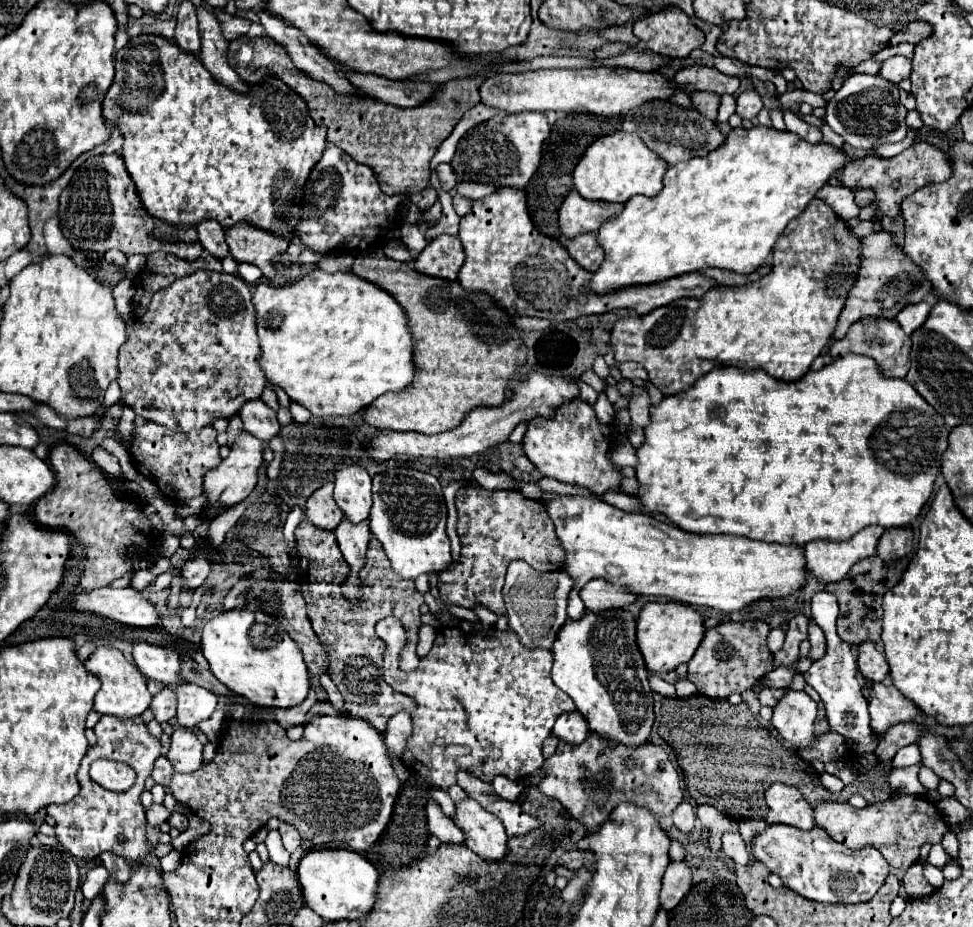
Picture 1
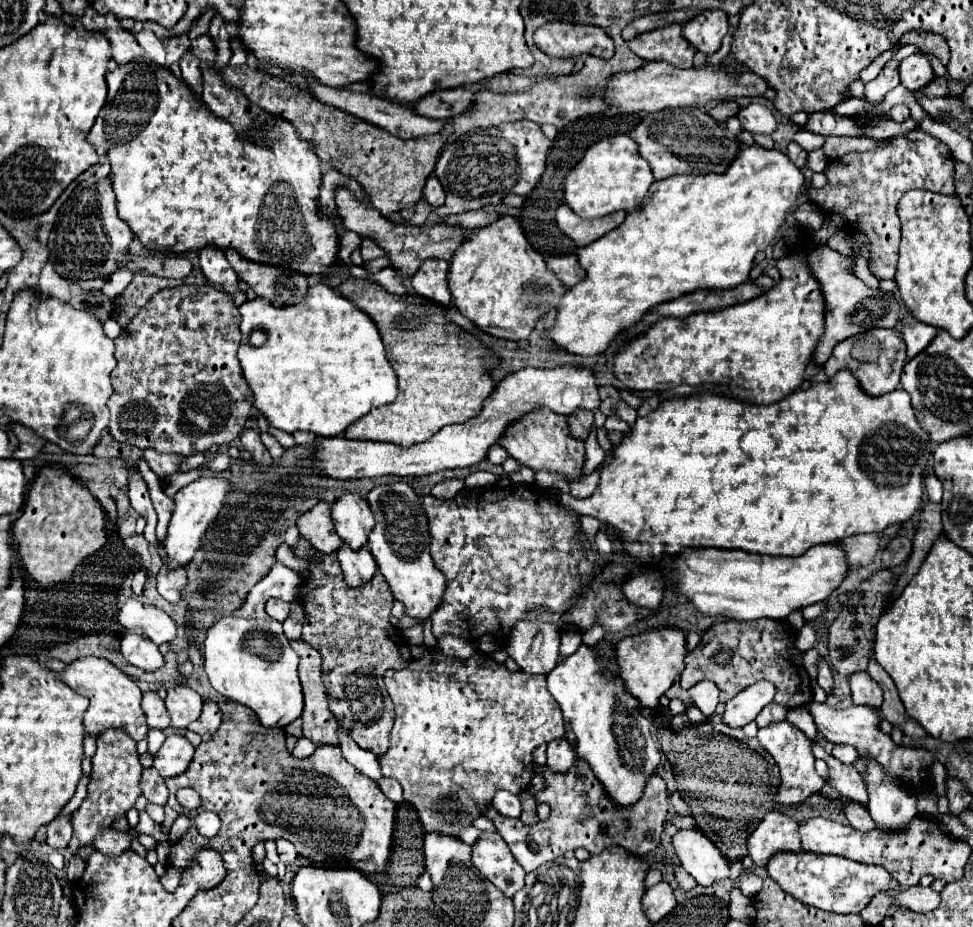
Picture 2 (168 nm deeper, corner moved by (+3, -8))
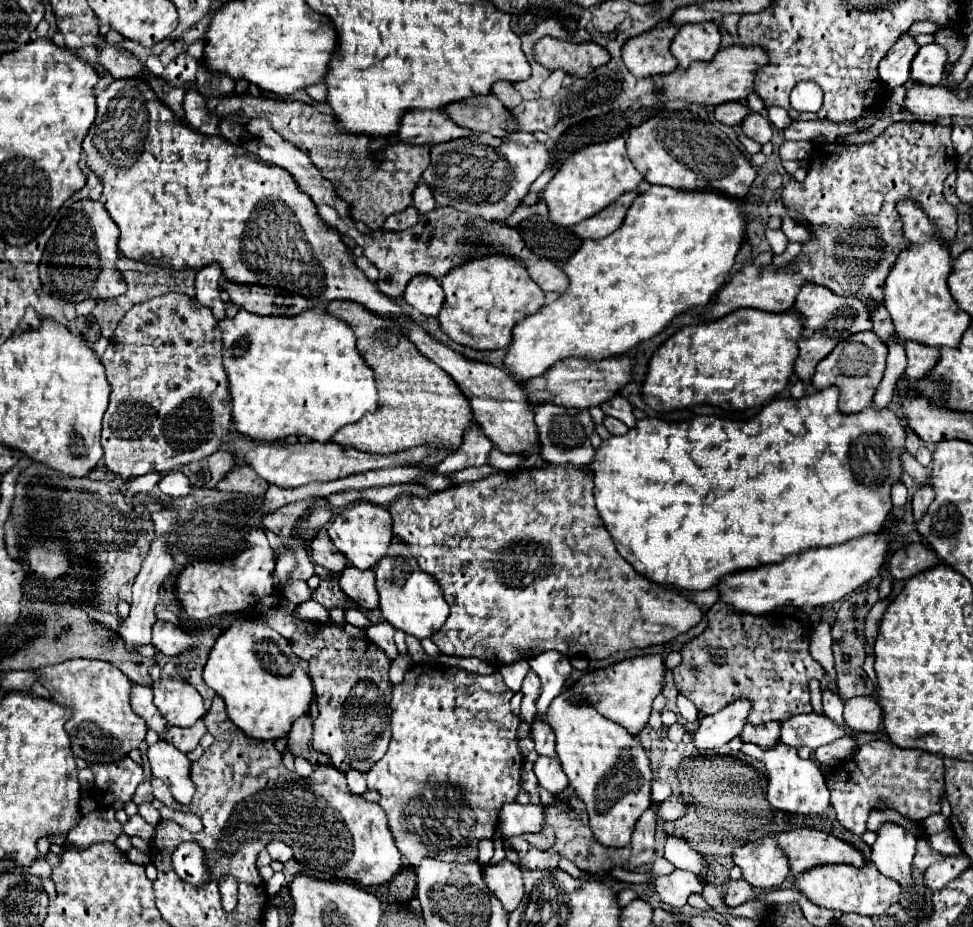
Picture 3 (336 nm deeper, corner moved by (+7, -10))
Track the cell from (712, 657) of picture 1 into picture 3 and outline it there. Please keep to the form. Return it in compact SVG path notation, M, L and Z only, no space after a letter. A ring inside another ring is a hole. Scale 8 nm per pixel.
M717 602L707 610L707 628L701 636L689 640L681 648L681 664L673 670L675 686L679 694L689 698L699 712L715 714L721 708L729 706L735 700L749 700L751 714L747 716L749 724L765 724L771 720L783 722L795 714L809 714L811 710L811 696L809 696L809 682L821 680L825 670L819 662L815 662L809 654L809 640L811 640L811 626L809 622L801 622L793 614L785 612L771 612L765 616L753 614L737 614L733 606L725 602Z

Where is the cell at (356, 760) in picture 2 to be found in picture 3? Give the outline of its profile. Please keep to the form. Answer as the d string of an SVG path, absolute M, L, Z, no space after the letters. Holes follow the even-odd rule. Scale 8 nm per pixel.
M349 770L347 772L347 786L353 794L363 794L367 790L367 784L365 784L365 776L357 770Z

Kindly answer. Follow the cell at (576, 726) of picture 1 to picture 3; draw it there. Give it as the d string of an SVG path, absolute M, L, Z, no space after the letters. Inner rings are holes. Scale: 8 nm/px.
M539 756L539 760L535 762L535 776L539 780L539 786L551 792L553 796L559 796L569 784L567 776L559 766L559 760L547 756Z

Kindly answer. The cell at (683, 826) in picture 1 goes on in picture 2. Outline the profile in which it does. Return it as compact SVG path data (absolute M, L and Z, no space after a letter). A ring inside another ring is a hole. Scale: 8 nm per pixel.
M679 830L673 836L675 854L681 860L681 866L703 886L713 884L719 878L729 878L729 860L717 850L717 846L701 830Z

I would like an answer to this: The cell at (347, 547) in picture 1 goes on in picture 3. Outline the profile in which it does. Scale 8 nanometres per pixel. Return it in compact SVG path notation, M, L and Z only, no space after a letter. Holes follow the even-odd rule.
M347 566L339 576L341 590L361 608L361 610L377 610L379 598L375 590L373 570L357 570L355 566Z

